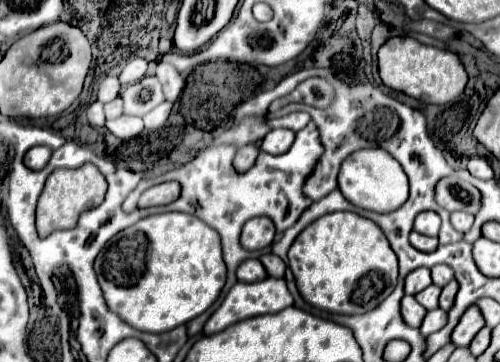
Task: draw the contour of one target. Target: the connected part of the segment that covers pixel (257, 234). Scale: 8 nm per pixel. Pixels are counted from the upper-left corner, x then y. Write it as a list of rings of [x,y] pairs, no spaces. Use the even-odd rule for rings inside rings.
[[[253,217],[243,225],[241,247],[247,251],[261,251],[273,243],[275,227],[267,217]]]

